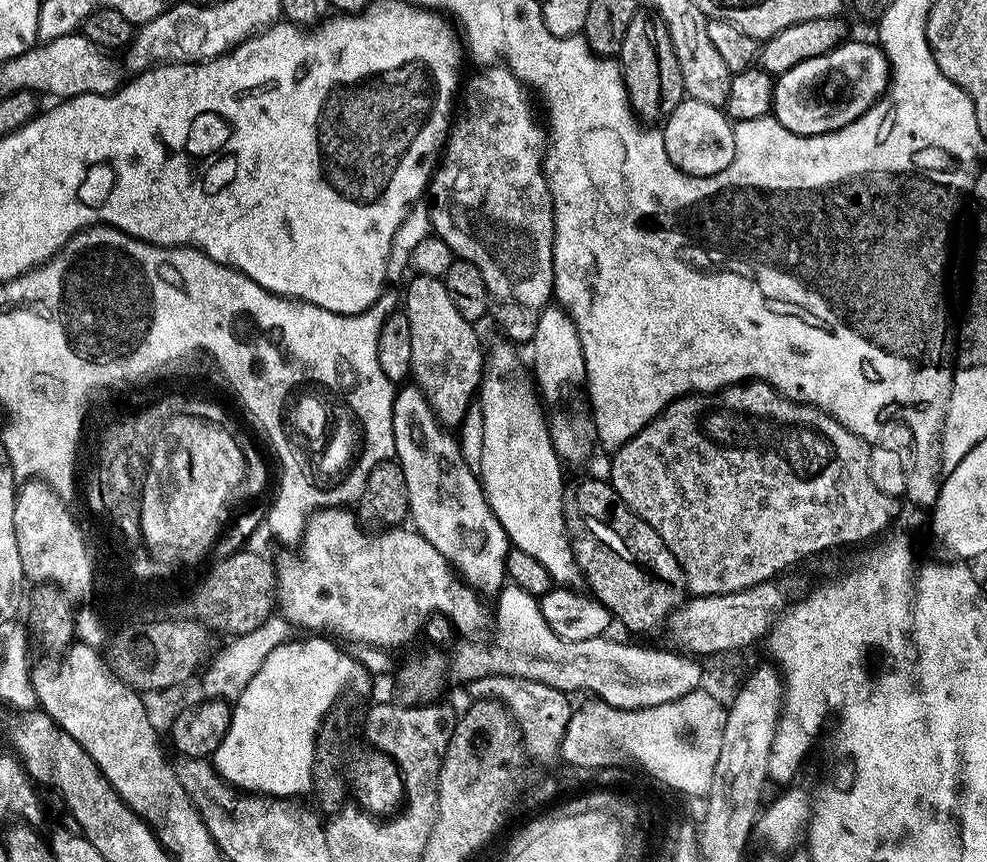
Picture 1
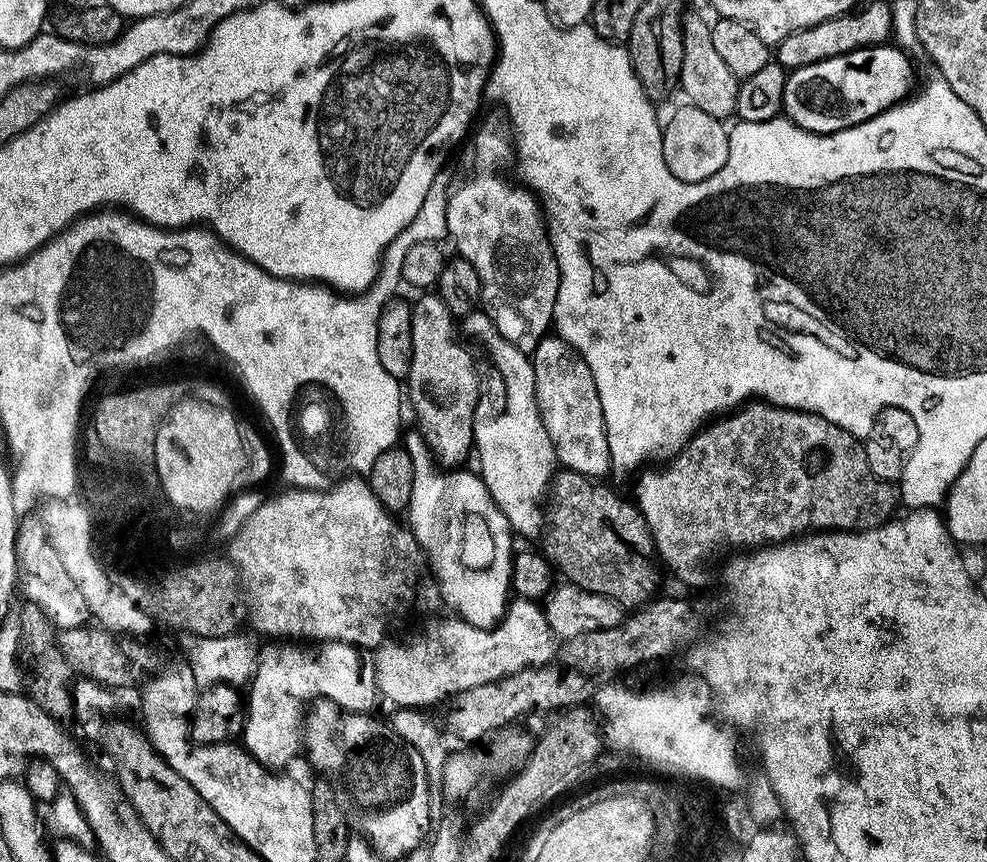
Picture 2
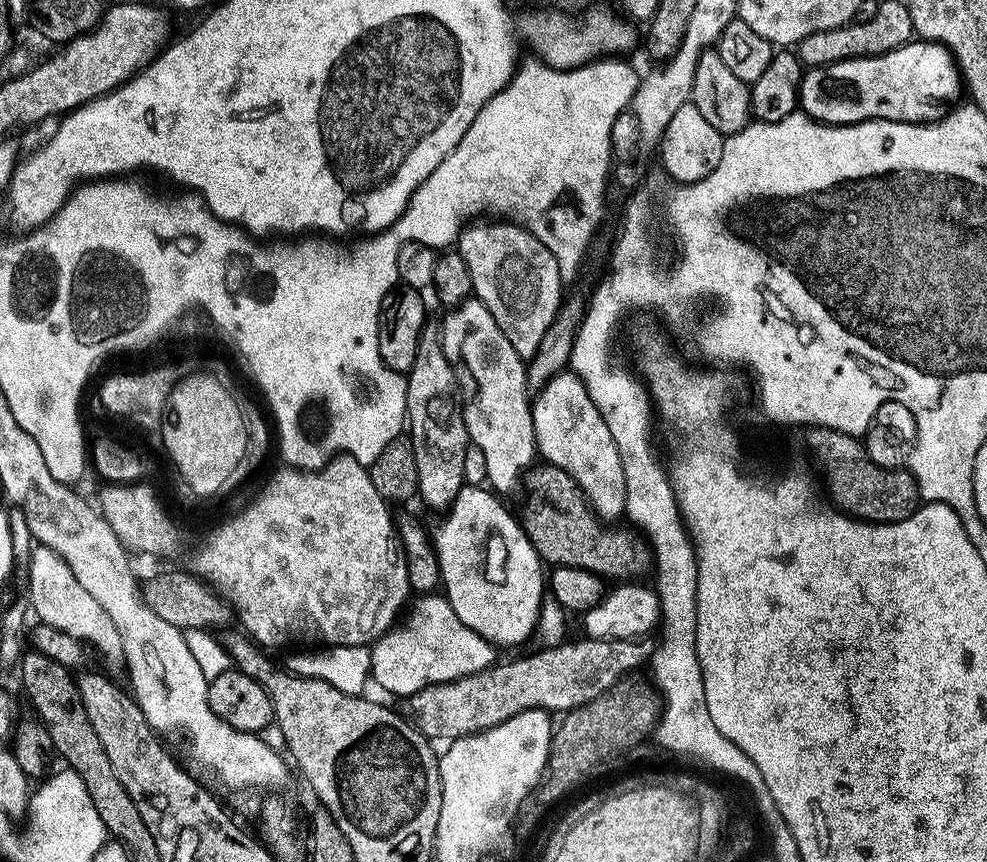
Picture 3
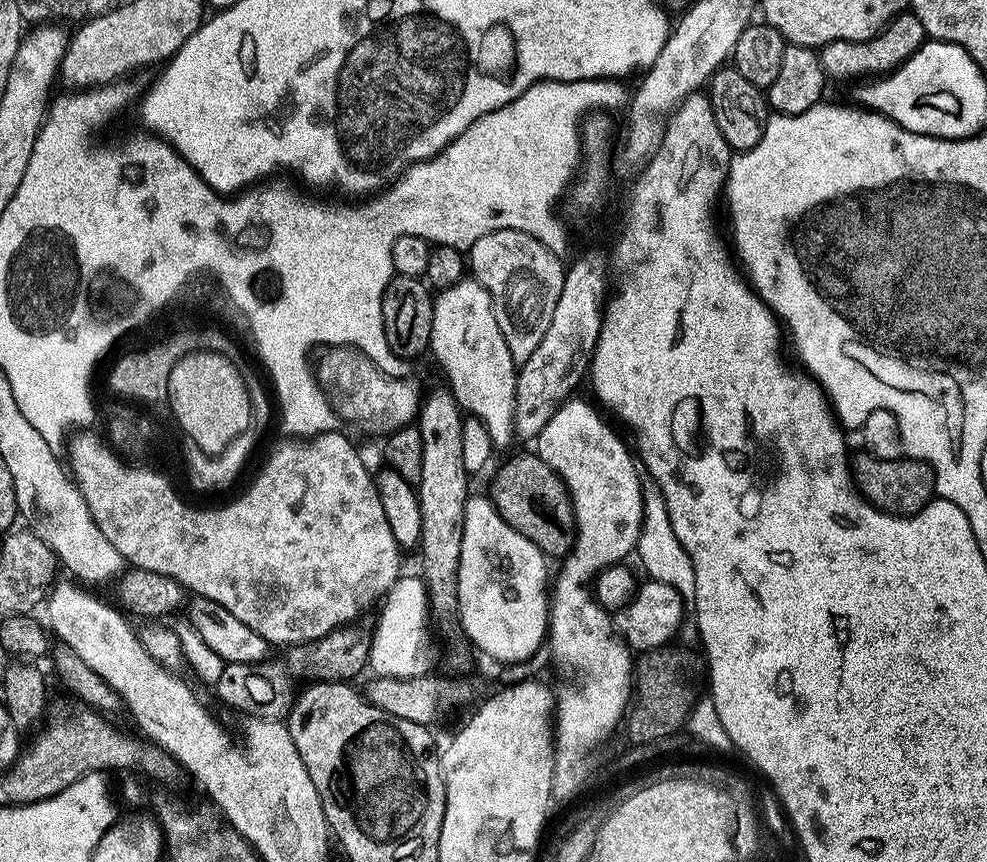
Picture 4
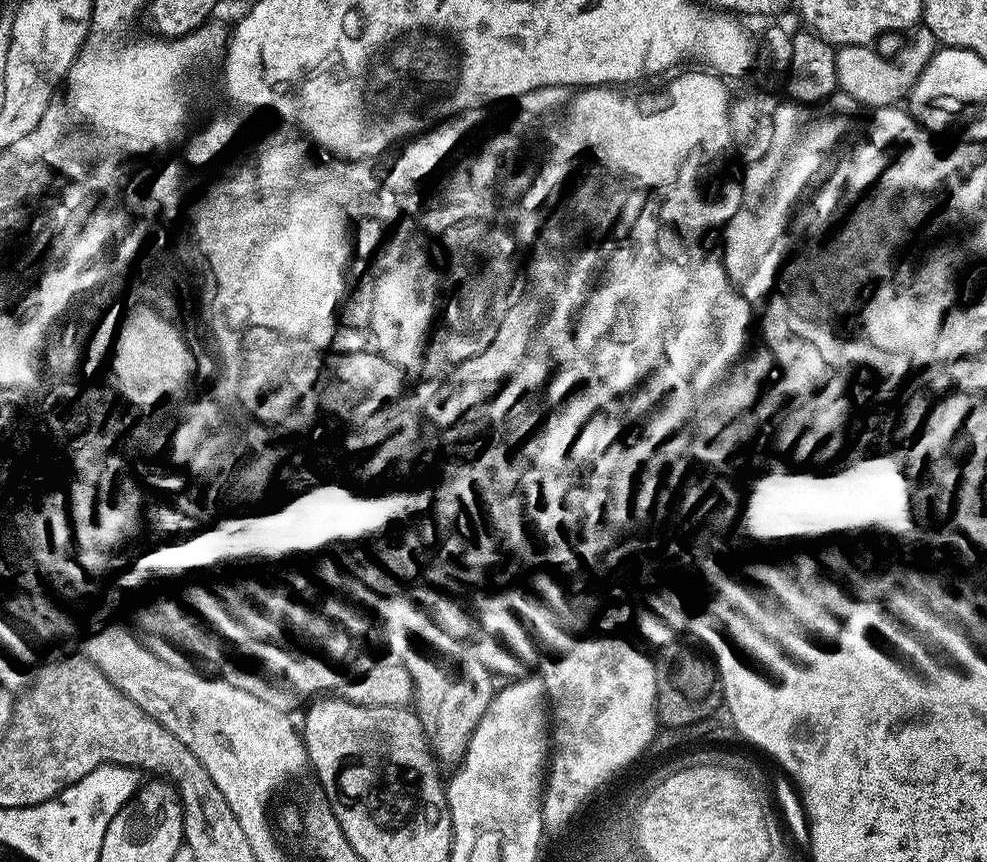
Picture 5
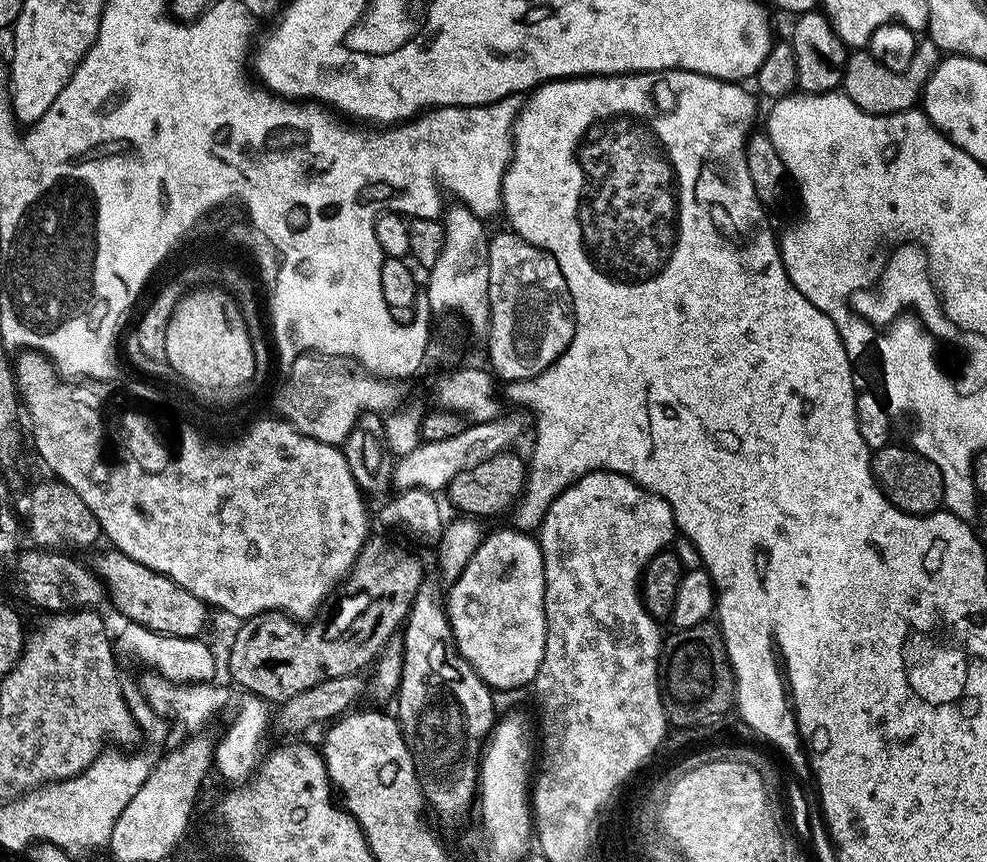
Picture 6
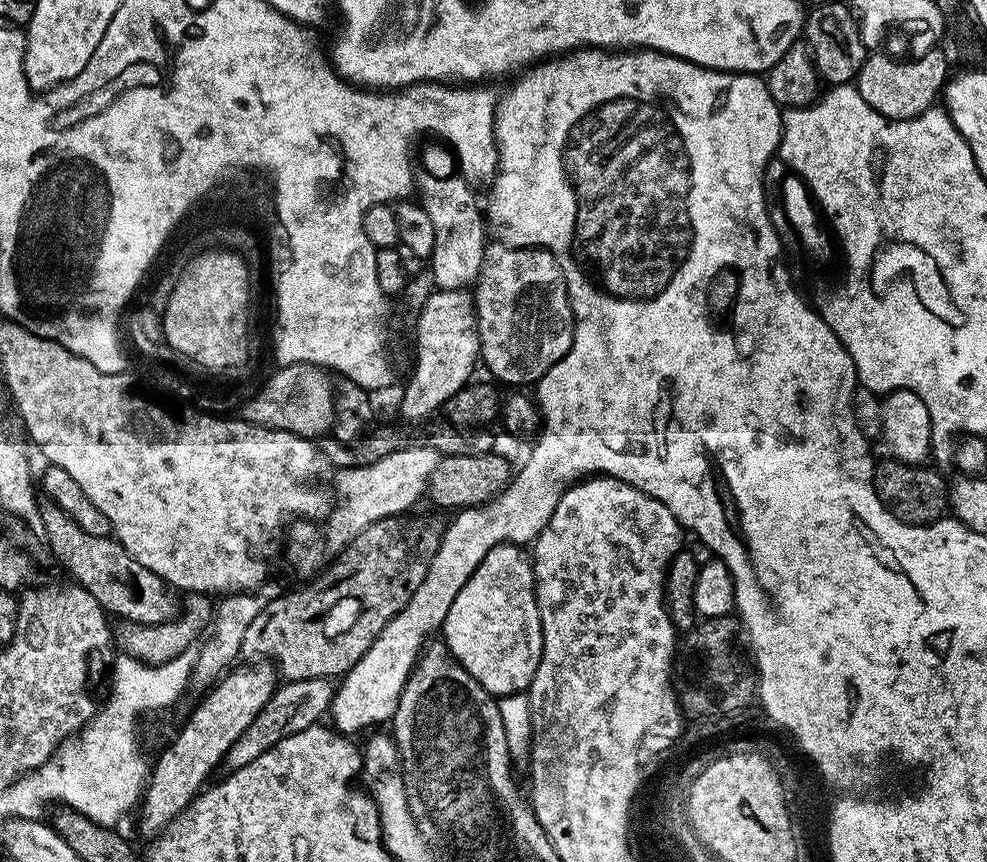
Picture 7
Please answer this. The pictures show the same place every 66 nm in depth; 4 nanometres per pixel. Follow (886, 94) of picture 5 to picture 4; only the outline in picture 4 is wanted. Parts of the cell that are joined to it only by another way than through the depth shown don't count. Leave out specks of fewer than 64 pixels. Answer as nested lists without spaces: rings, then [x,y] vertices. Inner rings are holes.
[[[901,14],[873,40],[866,42],[834,42],[819,49],[818,55],[824,67],[825,77],[832,80],[859,81],[861,78],[883,78],[908,63],[908,59],[926,42],[922,22],[915,14]]]

